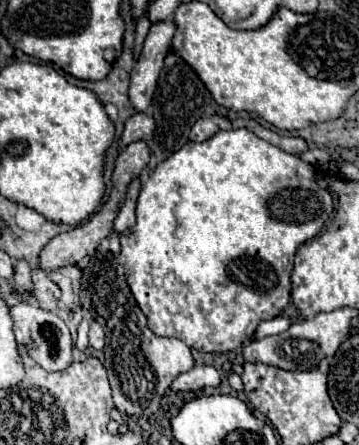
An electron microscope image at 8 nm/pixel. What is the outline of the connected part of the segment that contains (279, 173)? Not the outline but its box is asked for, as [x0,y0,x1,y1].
[119,128,333,354]

